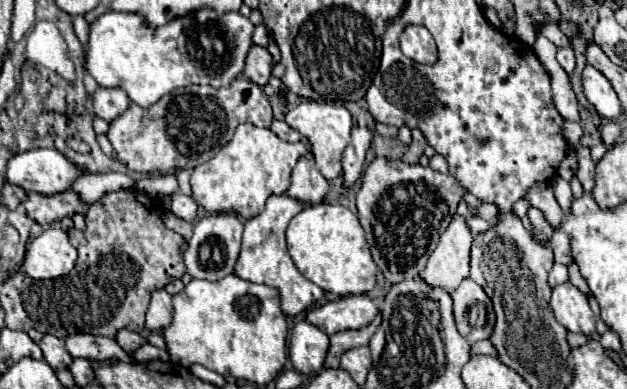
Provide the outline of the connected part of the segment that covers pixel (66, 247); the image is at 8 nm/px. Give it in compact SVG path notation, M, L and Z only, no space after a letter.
M47 228L35 236L25 252L23 272L37 280L59 278L71 272L77 260L77 250L61 228Z

